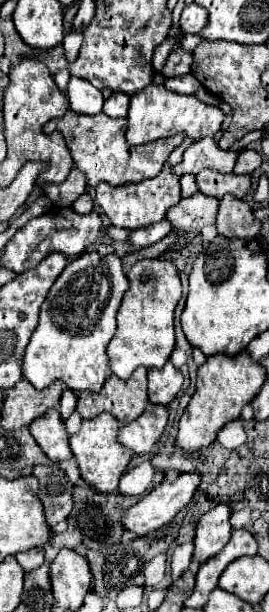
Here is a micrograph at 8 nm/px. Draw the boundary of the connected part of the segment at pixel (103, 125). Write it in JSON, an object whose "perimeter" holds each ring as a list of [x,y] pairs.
{"perimeter":[[[67,111],[61,119],[57,119],[57,129],[63,133],[65,143],[73,155],[75,167],[85,173],[89,187],[95,187],[99,181],[107,181],[109,185],[125,185],[159,175],[171,151],[179,147],[185,137],[185,135],[173,135],[171,139],[159,139],[155,143],[145,143],[143,147],[131,147],[125,141],[125,117],[113,119],[107,117],[105,113],[79,115]]]}

